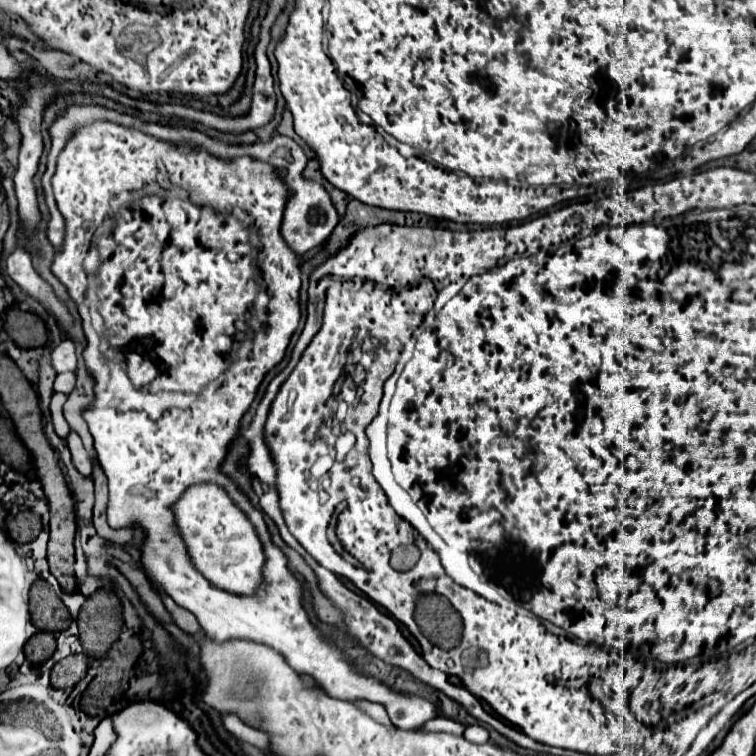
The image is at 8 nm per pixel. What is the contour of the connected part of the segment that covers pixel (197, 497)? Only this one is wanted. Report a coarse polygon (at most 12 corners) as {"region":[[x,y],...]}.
{"region":[[223,486],[171,506],[189,558],[215,588],[257,594],[263,544]]}

